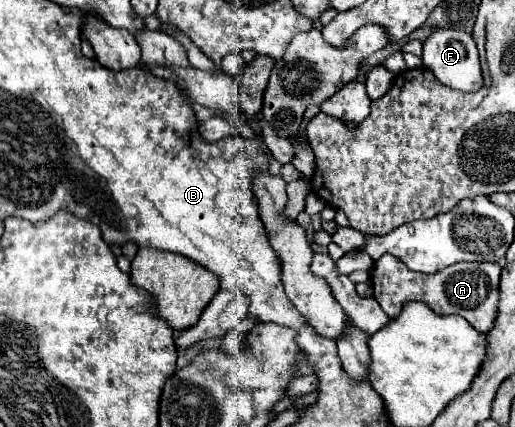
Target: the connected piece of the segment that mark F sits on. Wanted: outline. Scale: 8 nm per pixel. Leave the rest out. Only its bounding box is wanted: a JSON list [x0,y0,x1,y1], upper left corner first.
[422,28,482,92]

